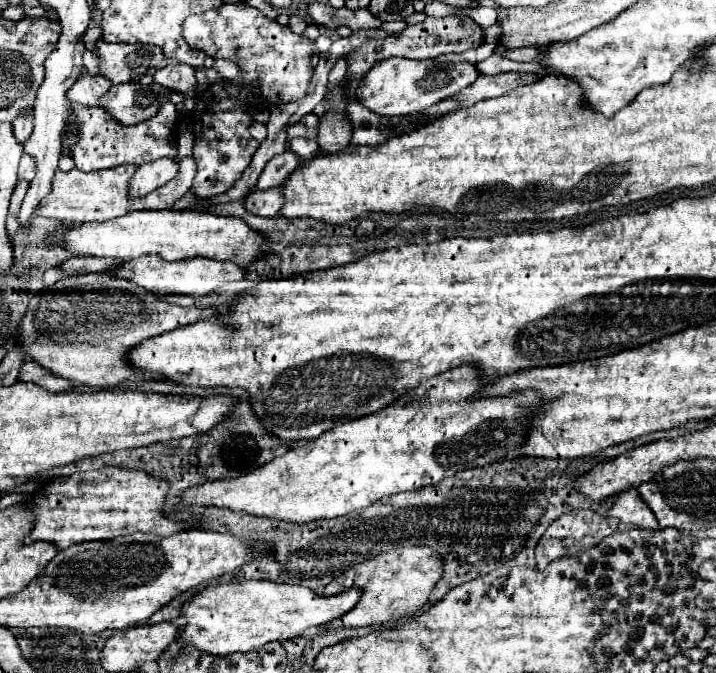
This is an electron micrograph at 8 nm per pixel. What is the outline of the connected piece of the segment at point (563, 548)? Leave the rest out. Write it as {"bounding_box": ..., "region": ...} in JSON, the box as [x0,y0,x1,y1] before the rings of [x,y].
{"bounding_box":[535,511,609,569],"region":[[[573,511],[549,525],[539,539],[535,557],[537,567],[545,569],[557,557],[571,555],[579,549],[589,549],[609,535],[609,519],[595,511]]]}

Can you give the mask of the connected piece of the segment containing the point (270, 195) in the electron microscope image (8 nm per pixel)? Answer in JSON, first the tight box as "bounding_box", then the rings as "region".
{"bounding_box":[245,187,285,217],"region":[[[273,187],[265,191],[253,191],[245,199],[245,207],[249,213],[273,217],[281,211],[285,199],[283,199],[283,187]]]}

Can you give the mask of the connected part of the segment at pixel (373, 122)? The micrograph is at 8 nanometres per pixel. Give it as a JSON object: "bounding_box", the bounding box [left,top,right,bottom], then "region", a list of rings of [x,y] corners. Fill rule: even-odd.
{"bounding_box":[347,101,429,147],"region":[[[359,101],[347,103],[347,119],[351,121],[351,143],[349,147],[357,145],[379,145],[389,141],[391,137],[401,137],[403,133],[411,133],[425,125],[429,117],[425,113],[419,115],[403,115],[399,119],[391,119],[389,115],[375,115],[367,111]]]}

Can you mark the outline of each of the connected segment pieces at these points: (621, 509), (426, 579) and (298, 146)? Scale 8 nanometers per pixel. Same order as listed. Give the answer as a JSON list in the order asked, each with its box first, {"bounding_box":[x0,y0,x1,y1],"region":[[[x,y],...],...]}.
[{"bounding_box":[609,489,657,531],"region":[[[629,489],[617,495],[615,505],[609,509],[609,517],[619,519],[619,531],[629,531],[633,527],[641,529],[657,529],[657,519],[653,511],[639,499],[637,489]]]},{"bounding_box":[323,545,443,629],"region":[[[427,545],[401,547],[401,549],[393,549],[389,553],[375,555],[371,559],[351,567],[349,571],[339,575],[325,587],[323,595],[337,595],[337,593],[345,591],[347,587],[363,589],[359,603],[347,615],[343,615],[343,619],[331,621],[327,625],[327,629],[385,625],[391,619],[419,613],[421,607],[429,601],[429,595],[441,577],[443,577],[443,557],[441,557],[441,553],[433,551]]]},{"bounding_box":[291,137,317,159],"region":[[[295,137],[295,139],[291,139],[291,151],[297,153],[299,157],[307,159],[307,157],[311,157],[317,151],[317,141],[303,139],[303,137]]]}]

